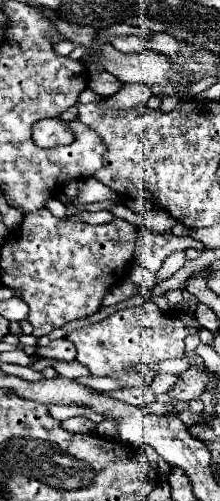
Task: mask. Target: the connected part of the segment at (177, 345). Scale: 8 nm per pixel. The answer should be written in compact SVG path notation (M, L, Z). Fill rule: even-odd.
M144 301L142 305L134 305L134 307L126 307L126 309L120 309L112 315L108 315L106 319L98 321L98 323L92 323L88 327L82 327L82 329L76 329L72 333L68 333L68 339L76 345L78 349L78 361L82 365L86 365L90 369L92 375L98 375L98 377L112 377L120 383L120 387L136 387L136 385L150 385L150 381L156 377L156 371L148 371L148 373L140 373L136 371L134 367L136 365L154 365L154 363L160 363L160 361L166 361L166 359L176 359L176 357L182 357L184 355L184 339L188 335L196 335L200 331L200 323L194 323L194 325L186 325L182 323L174 313L162 313L154 303L148 303Z

